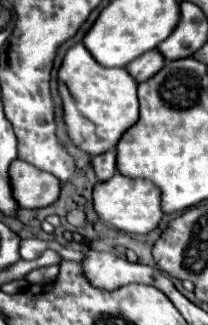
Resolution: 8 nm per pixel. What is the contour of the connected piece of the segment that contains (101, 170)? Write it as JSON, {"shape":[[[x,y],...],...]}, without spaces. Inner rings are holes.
{"shape":[[[114,150],[104,152],[104,154],[100,154],[100,156],[94,156],[94,158],[92,158],[92,168],[94,168],[96,178],[98,178],[100,182],[112,178],[112,176],[116,174],[116,154],[114,154]]]}

